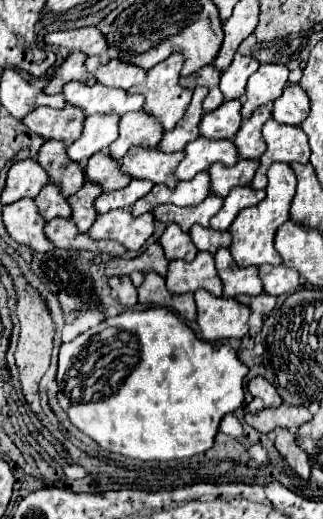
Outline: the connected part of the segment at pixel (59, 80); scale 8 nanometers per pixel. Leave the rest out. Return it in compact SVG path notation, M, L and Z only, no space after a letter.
M72 52L72 54L68 56L68 60L56 70L56 74L52 76L50 84L44 88L44 94L60 94L62 86L64 86L66 82L72 82L72 80L80 80L80 82L90 80L92 76L86 72L84 60L86 60L84 54Z

